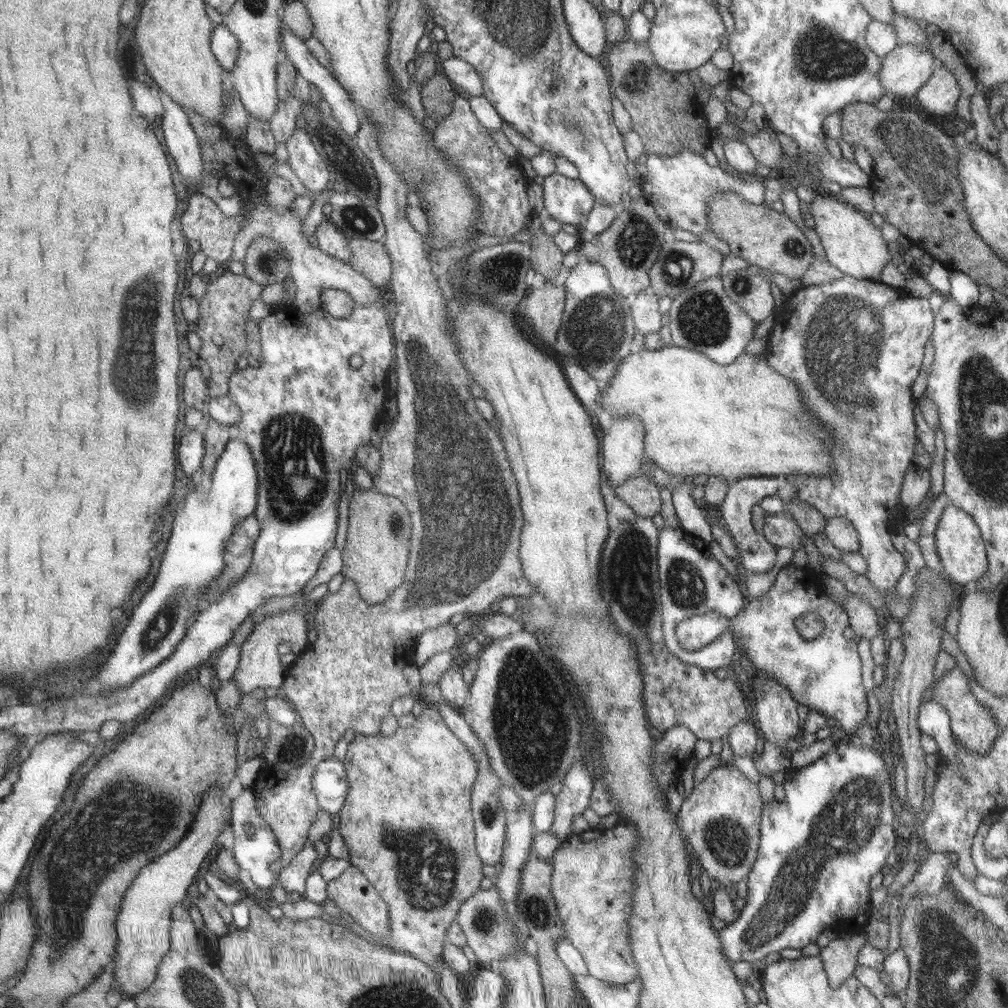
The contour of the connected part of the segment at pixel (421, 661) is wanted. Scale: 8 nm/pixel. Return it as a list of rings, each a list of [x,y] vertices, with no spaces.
[[[448,623],[441,624],[423,632],[413,644],[414,652],[411,656],[413,664],[418,668],[423,666],[427,660],[430,660],[438,652],[450,650],[458,642],[458,634],[454,625]]]

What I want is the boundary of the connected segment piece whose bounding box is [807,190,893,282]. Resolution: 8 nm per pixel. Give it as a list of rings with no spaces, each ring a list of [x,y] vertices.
[[[820,190],[814,193],[814,198],[807,206],[807,211],[816,223],[814,230],[820,237],[828,262],[845,275],[880,282],[882,269],[887,262],[891,262],[893,254],[888,252],[886,240],[882,238],[880,230],[866,218],[866,214],[837,196]]]

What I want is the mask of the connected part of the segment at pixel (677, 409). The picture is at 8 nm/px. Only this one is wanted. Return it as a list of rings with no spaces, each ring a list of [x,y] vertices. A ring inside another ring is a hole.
[[[665,346],[660,350],[644,349],[639,354],[631,354],[622,358],[614,376],[603,388],[601,396],[603,410],[610,414],[612,421],[628,417],[628,415],[638,417],[642,421],[644,429],[646,429],[644,437],[646,437],[646,457],[648,461],[668,474],[682,476],[683,479],[696,476],[696,474],[724,476],[724,479],[734,482],[747,477],[776,477],[780,474],[784,474],[786,477],[788,475],[826,476],[831,475],[834,469],[834,444],[836,442],[830,440],[830,436],[826,434],[826,430],[818,422],[808,420],[810,414],[804,412],[804,406],[807,406],[807,404],[802,404],[803,392],[799,392],[799,385],[795,384],[795,380],[791,380],[790,376],[784,376],[776,371],[765,357],[748,355],[744,352],[734,363],[722,365],[716,364],[711,357],[706,356],[704,353],[691,349],[669,346]]]

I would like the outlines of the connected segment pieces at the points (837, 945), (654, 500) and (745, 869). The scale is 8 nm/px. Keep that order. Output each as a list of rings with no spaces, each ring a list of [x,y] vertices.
[[[854,931],[848,938],[837,938],[821,949],[819,954],[826,966],[827,977],[835,988],[842,987],[855,975],[858,952],[866,944],[867,936],[861,931]]]
[[[638,474],[632,479],[612,487],[616,496],[628,504],[637,516],[650,518],[660,513],[662,500],[659,487],[649,478],[648,474]]]
[[[721,764],[712,769],[706,779],[694,783],[693,787],[690,795],[683,800],[675,820],[715,887],[730,890],[734,882],[740,882],[750,874],[757,857],[758,828],[764,806],[759,784],[738,768]]]

